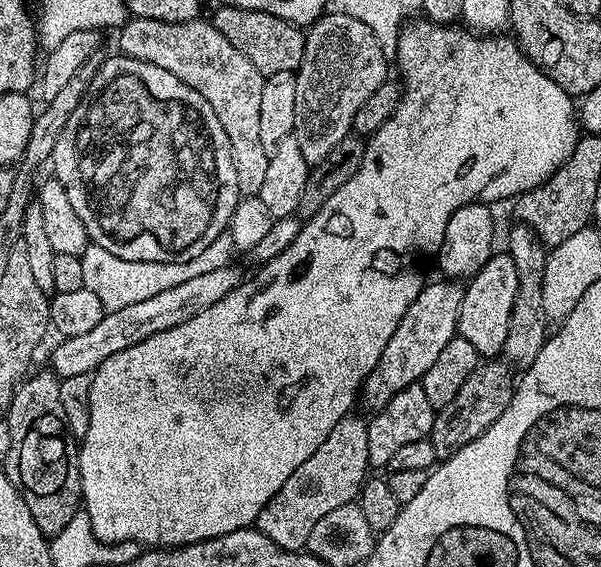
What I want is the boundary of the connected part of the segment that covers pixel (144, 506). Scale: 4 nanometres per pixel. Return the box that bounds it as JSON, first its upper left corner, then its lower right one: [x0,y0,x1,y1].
[78,19,577,547]

